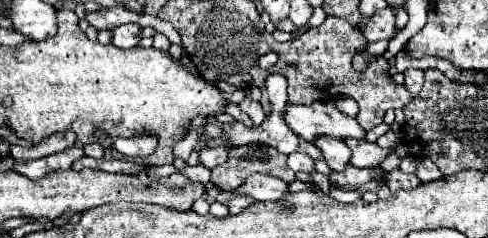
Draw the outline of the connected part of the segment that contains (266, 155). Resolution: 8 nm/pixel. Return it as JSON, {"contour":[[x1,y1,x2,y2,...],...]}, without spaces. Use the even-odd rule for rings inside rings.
{"contour":[[249,143,245,147,229,149,227,163,211,171,211,181,221,191,235,191,253,173,273,175,287,183,295,181,295,173,287,167,287,157,275,147,265,147,263,143]]}

